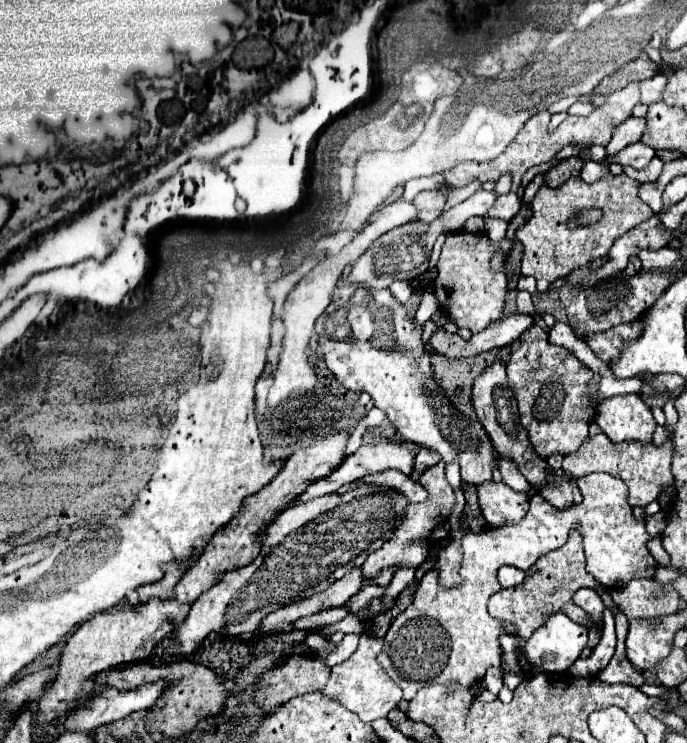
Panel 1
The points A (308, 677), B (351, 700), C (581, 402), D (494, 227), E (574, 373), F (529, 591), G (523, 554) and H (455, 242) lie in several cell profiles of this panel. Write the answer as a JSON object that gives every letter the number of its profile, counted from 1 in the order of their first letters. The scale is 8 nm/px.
{"A":1,"B":2,"C":3,"D":4,"E":3,"F":5,"G":6,"H":7}

